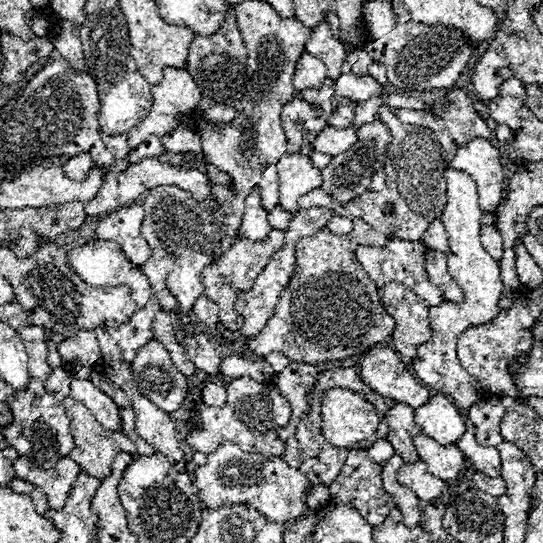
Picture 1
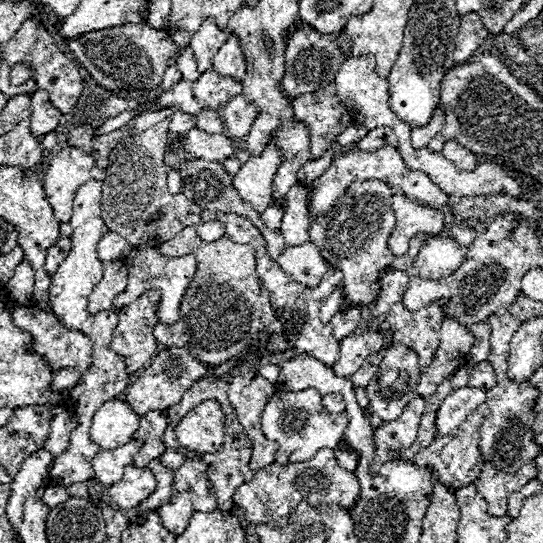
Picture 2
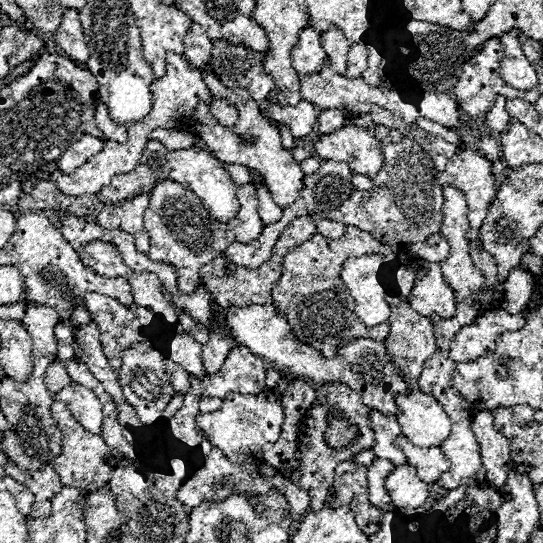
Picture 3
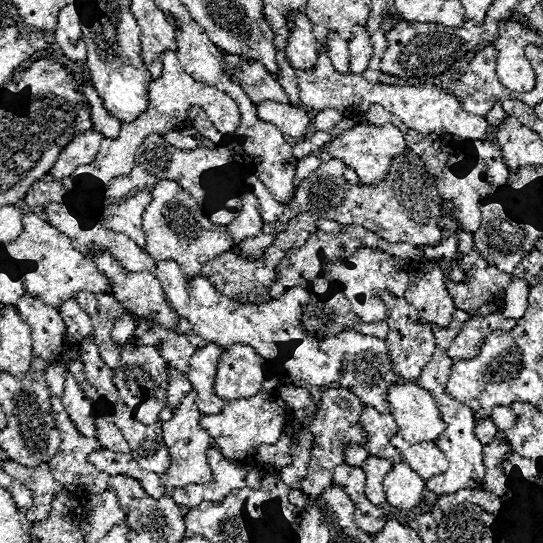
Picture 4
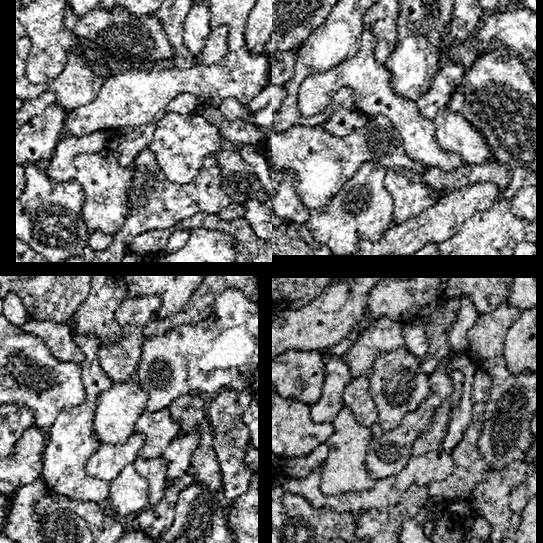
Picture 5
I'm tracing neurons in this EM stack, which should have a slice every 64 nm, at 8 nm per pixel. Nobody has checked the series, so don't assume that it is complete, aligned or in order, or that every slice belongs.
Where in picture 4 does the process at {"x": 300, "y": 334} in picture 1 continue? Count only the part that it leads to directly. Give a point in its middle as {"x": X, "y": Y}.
{"x": 330, "y": 312}

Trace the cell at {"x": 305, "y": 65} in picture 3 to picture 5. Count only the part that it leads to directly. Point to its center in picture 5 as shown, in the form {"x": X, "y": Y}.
{"x": 260, "y": 25}

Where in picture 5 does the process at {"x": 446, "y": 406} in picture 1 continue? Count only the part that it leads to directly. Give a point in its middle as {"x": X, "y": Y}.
{"x": 117, "y": 408}

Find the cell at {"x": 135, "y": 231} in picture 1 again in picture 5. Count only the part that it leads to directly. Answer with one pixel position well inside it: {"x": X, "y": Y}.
{"x": 409, "y": 199}

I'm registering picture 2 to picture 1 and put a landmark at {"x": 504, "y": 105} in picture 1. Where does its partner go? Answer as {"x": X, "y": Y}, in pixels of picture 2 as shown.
{"x": 45, "y": 112}

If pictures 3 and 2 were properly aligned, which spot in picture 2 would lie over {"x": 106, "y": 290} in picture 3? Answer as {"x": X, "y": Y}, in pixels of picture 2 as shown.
{"x": 436, "y": 290}

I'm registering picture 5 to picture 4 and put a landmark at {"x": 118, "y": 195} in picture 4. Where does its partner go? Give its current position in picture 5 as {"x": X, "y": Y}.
{"x": 416, "y": 178}

